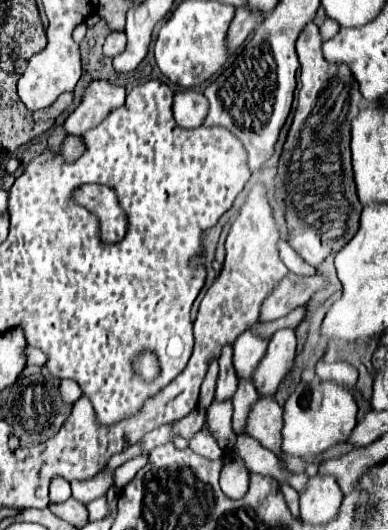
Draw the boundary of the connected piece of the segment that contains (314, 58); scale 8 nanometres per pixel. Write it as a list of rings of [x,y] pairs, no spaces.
[[[308,22],[300,32],[296,54],[302,70],[302,90],[278,162],[276,200],[286,206],[284,214],[290,228],[288,244],[310,266],[318,268],[330,254],[336,254],[348,244],[358,230],[362,204],[356,196],[350,166],[350,122],[360,110],[362,96],[346,66],[334,66],[322,58],[322,40],[314,22]]]

